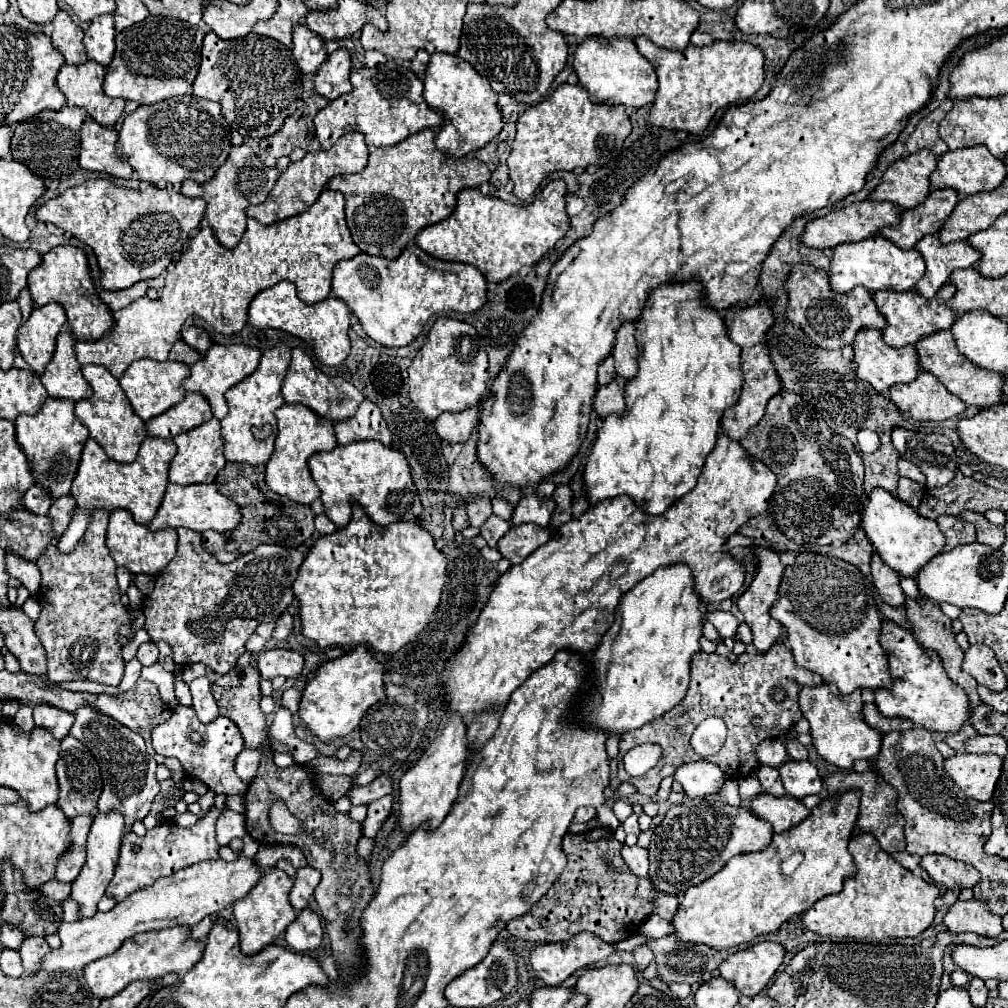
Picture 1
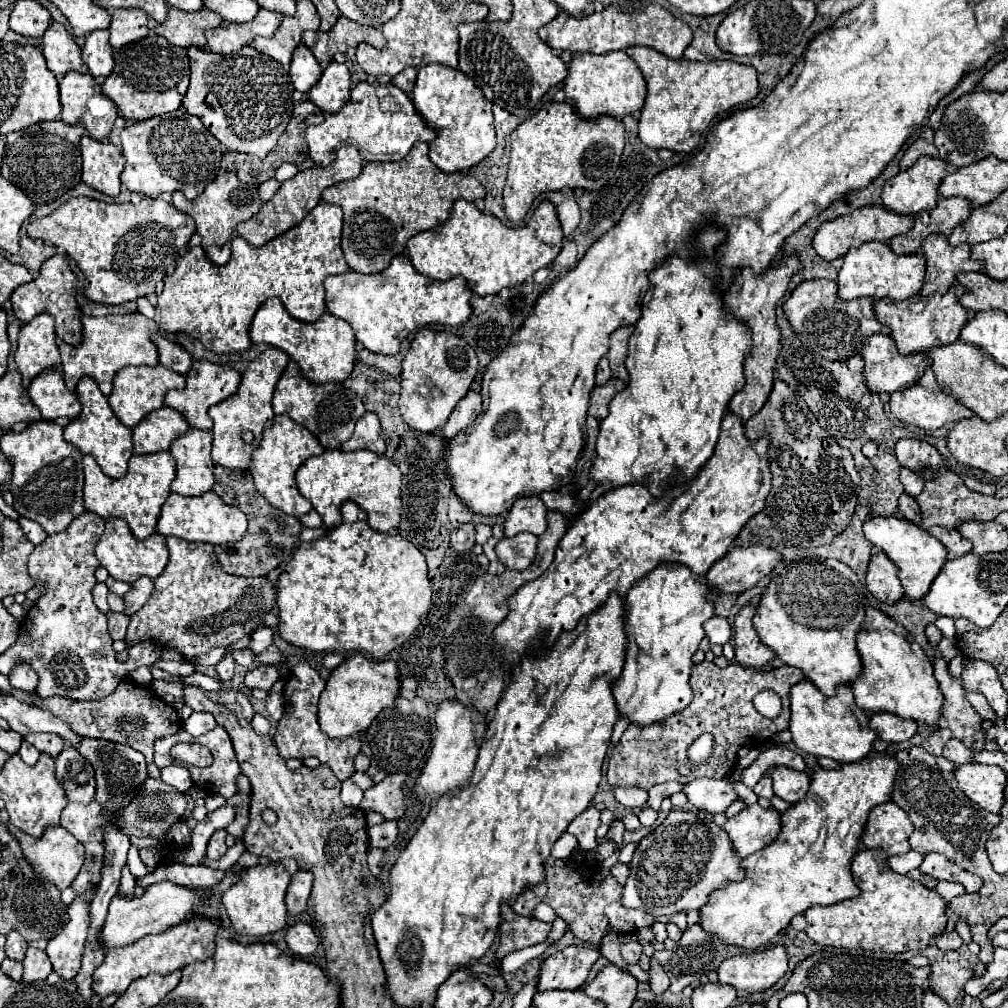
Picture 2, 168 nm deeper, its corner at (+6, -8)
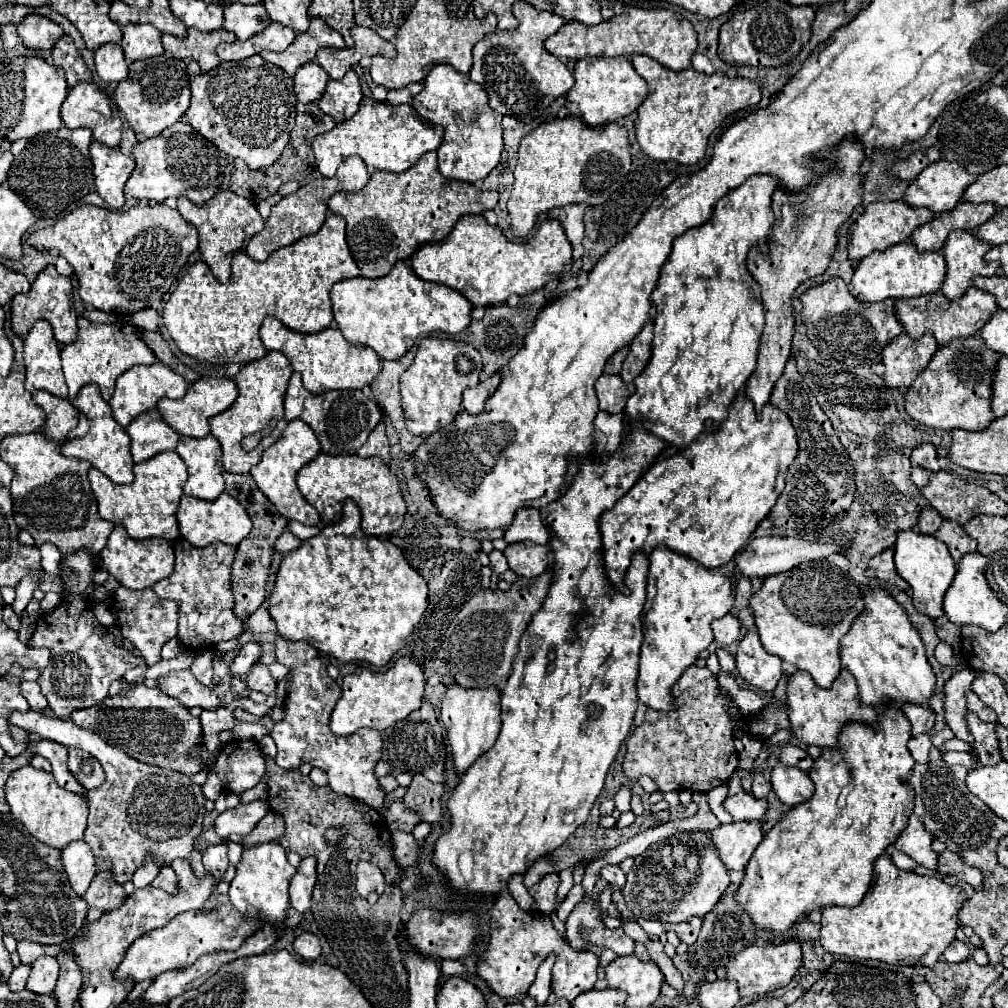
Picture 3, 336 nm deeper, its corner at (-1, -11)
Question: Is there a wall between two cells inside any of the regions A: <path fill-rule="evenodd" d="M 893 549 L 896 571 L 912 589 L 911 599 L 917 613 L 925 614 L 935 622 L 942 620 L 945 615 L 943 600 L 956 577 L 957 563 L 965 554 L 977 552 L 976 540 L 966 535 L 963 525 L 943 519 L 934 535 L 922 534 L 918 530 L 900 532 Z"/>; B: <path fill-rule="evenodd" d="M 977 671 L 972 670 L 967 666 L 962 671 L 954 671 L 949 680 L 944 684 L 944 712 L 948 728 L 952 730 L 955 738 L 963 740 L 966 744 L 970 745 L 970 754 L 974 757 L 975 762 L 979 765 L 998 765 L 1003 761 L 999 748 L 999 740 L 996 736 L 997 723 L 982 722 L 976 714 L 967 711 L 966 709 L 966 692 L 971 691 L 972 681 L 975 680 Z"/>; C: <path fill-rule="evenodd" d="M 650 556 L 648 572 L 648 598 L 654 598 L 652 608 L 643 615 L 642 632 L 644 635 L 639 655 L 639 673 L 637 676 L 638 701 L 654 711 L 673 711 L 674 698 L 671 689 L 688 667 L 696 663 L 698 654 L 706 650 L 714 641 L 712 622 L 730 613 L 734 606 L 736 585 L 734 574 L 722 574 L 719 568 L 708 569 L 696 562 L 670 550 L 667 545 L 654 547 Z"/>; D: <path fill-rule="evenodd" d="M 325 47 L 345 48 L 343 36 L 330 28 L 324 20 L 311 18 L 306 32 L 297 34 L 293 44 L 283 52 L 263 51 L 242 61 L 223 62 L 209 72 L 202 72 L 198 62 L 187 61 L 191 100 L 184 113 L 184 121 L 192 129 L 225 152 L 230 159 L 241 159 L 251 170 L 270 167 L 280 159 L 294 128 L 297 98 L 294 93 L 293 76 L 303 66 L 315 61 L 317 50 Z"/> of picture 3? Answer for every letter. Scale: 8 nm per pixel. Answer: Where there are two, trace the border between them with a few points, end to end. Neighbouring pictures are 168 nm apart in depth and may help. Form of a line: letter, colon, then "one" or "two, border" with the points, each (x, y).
A: two, border (933, 536), (937, 537), (946, 546), (949, 555), (956, 563)
B: two, border (967, 711), (965, 722), (971, 733), (978, 763)
C: one
D: two, border (258, 55), (275, 66), (292, 77)

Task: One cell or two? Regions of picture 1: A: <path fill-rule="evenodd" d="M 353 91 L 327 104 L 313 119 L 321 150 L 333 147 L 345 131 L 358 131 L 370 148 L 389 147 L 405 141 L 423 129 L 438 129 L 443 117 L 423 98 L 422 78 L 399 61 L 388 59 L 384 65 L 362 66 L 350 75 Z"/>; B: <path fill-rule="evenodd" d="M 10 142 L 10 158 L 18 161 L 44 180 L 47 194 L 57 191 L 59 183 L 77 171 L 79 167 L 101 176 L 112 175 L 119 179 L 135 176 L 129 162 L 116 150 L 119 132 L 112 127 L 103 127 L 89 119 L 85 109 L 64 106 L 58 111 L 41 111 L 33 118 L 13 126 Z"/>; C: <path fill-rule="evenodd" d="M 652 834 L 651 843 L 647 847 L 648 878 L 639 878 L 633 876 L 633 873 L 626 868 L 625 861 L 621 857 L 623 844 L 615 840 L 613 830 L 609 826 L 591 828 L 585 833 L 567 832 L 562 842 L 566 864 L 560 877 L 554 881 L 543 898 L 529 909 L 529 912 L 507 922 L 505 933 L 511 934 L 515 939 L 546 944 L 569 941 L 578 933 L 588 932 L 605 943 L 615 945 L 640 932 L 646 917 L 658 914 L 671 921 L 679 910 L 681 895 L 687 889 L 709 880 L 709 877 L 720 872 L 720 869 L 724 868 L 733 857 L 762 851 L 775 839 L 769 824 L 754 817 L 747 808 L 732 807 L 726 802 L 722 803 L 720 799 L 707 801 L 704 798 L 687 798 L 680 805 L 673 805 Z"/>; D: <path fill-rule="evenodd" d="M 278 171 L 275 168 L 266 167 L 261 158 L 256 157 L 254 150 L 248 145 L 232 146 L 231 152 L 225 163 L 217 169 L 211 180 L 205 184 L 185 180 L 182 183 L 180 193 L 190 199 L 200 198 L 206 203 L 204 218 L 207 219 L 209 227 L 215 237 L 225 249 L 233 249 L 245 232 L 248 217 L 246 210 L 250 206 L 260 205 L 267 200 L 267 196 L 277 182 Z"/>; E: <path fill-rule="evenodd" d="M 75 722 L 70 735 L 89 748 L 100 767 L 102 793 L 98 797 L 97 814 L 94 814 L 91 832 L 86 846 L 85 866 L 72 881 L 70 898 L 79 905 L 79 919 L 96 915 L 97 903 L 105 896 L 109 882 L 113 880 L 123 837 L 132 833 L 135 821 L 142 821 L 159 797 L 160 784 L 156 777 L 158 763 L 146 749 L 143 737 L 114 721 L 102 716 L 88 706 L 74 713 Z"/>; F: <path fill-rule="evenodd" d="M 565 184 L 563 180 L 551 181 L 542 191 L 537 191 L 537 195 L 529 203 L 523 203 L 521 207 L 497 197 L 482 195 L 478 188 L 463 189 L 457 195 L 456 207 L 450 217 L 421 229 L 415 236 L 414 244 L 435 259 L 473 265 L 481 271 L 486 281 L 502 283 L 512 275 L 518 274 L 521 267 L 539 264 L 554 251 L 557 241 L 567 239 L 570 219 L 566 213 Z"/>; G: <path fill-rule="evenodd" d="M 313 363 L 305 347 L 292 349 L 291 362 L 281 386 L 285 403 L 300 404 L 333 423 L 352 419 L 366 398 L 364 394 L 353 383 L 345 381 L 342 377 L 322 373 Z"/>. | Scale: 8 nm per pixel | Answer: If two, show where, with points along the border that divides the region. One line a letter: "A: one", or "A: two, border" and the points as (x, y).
A: one
B: two, border (88, 119), (83, 122), (79, 132), (80, 148), (77, 160), (80, 166)
C: two, border (648, 878), (649, 884), (659, 892), (680, 895)
D: one
E: two, border (98, 812), (106, 814), (110, 811), (116, 811), (122, 818), (121, 834), (123, 836)
F: one
G: one

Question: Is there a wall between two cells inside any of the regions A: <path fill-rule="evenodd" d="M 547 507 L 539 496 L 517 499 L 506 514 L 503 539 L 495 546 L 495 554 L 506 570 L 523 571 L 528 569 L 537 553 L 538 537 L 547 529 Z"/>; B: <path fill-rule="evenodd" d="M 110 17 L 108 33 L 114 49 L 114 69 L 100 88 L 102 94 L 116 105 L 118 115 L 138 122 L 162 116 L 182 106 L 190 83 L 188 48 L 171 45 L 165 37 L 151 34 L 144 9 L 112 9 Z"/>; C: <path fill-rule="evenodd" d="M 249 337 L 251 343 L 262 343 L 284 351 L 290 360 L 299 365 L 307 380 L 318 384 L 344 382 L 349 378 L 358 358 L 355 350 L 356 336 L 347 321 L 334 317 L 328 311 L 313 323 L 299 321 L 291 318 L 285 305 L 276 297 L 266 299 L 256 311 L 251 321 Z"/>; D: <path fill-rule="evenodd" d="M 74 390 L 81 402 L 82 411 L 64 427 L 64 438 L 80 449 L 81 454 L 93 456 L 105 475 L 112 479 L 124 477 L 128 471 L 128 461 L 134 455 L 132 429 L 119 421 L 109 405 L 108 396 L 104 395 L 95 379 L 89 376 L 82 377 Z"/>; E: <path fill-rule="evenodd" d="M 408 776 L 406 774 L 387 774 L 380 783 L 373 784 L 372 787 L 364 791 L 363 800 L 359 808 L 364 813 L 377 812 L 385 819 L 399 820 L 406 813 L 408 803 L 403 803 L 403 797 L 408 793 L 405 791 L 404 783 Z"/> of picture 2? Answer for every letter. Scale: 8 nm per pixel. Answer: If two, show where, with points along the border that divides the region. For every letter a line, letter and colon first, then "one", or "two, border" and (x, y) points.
A: two, border (503, 536), (513, 536), (518, 532), (526, 531), (531, 532), (537, 537)
B: two, border (151, 34), (142, 39), (123, 44), (114, 50)
C: one
D: one
E: one

